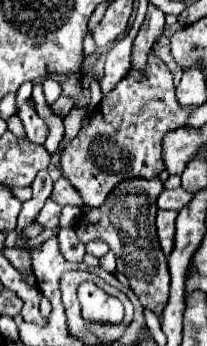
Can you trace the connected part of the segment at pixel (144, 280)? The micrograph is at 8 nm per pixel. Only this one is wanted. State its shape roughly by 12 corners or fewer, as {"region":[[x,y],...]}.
{"region":[[123,181],[79,217],[83,243],[101,239],[141,305],[169,297],[155,233],[163,183]]}

